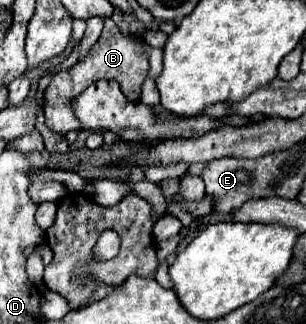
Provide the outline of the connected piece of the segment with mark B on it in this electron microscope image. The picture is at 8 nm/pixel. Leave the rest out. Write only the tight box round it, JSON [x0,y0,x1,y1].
[45,19,149,136]

